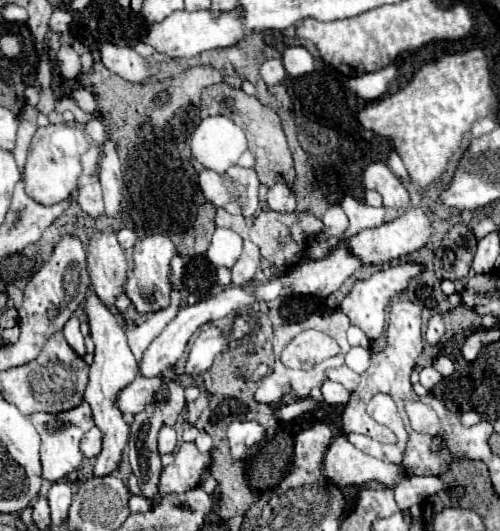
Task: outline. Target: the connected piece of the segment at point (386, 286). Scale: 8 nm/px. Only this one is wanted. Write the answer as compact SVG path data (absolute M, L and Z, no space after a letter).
M390 267L378 271L366 281L356 281L344 297L340 309L350 317L352 325L360 327L370 339L384 331L384 309L390 303Z

